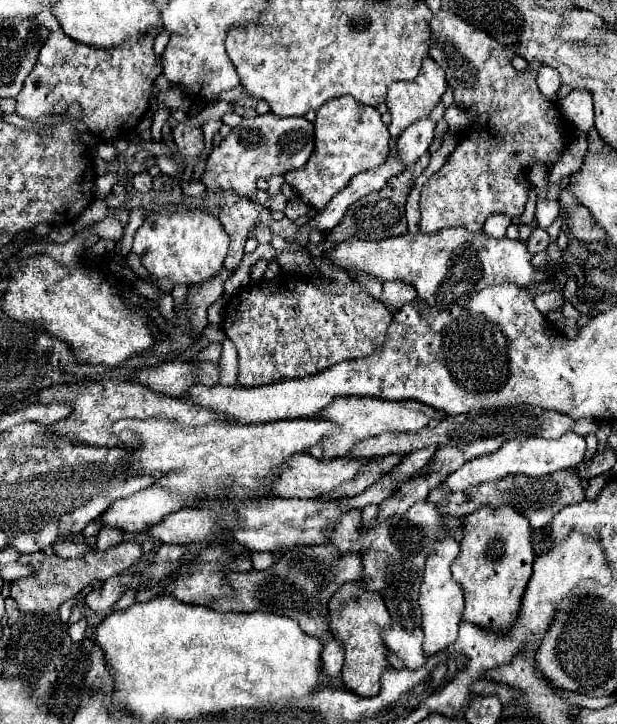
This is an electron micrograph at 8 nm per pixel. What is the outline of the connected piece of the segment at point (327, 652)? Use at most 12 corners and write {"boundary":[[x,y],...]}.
{"boundary":[[329,640],[321,652],[323,674],[337,676],[343,668],[343,646]]}

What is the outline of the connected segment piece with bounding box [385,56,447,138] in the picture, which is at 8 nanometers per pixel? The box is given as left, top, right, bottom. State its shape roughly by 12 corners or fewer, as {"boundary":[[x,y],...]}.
{"boundary":[[431,58],[415,80],[387,90],[389,134],[427,118],[447,88],[443,68]]}

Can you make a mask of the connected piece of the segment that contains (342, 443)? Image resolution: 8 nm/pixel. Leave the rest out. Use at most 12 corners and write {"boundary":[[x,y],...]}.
{"boundary":[[335,398],[317,418],[341,432],[311,456],[347,456],[383,432],[419,432],[437,410],[417,400]]}

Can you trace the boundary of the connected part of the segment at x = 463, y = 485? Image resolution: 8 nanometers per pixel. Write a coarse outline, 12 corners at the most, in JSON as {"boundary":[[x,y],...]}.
{"boundary":[[585,438],[507,440],[451,472],[441,486],[463,492],[509,474],[545,476],[577,466]]}

